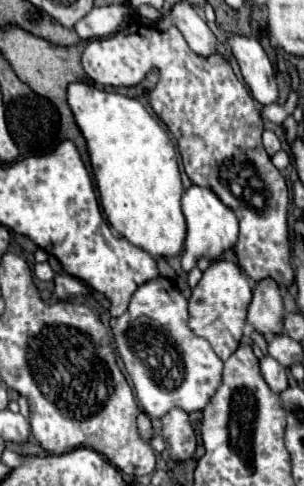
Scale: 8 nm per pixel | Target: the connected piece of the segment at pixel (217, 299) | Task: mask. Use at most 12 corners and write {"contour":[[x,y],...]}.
{"contour":[[213,260],[189,298],[191,330],[221,360],[239,346],[251,286],[241,268]]}

